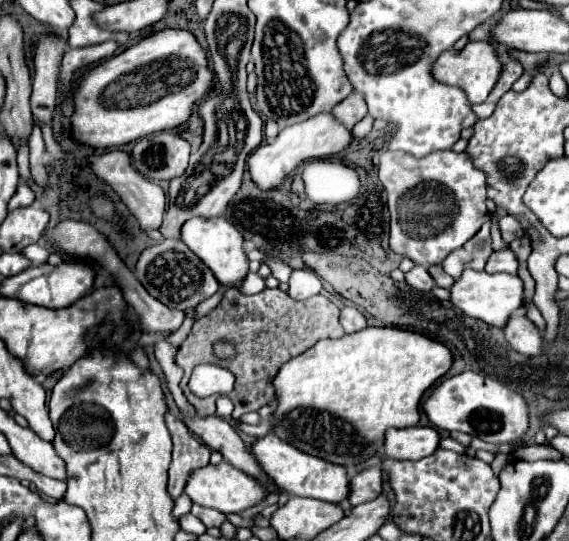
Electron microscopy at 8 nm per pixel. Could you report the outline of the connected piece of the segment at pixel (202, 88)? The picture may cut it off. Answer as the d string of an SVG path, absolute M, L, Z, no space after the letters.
M185 29L157 31L141 39L139 43L131 45L123 53L103 61L83 77L75 93L75 113L71 117L73 137L79 143L91 145L95 149L111 149L111 147L137 141L139 137L157 131L175 129L193 115L193 107L203 97L207 97L211 89L213 89L213 71L209 69L207 55L203 47L197 43L195 35Z

